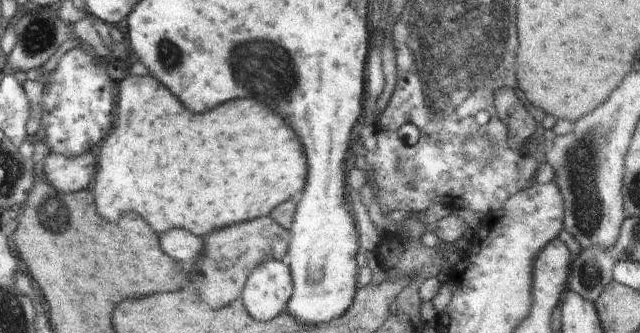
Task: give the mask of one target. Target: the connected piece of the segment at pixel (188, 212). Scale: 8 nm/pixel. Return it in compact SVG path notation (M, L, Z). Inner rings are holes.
M130 75L122 80L119 94L116 97L116 123L112 131L106 136L100 149L100 159L97 161L97 169L95 171L94 188L92 192L96 197L96 207L100 217L104 217L106 221L118 221L126 211L134 211L140 217L144 217L144 221L156 231L166 231L170 227L182 227L182 229L190 229L196 235L204 235L204 233L212 232L217 229L228 227L243 221L253 220L259 217L268 216L269 213L286 200L300 196L301 191L305 188L307 180L307 157L303 152L302 142L299 137L294 137L294 129L290 129L290 125L286 125L286 121L282 121L282 117L274 115L266 105L254 101L254 99L236 99L236 101L228 101L222 103L218 107L214 107L208 113L192 113L188 111L170 90L162 85L154 76L135 76Z

